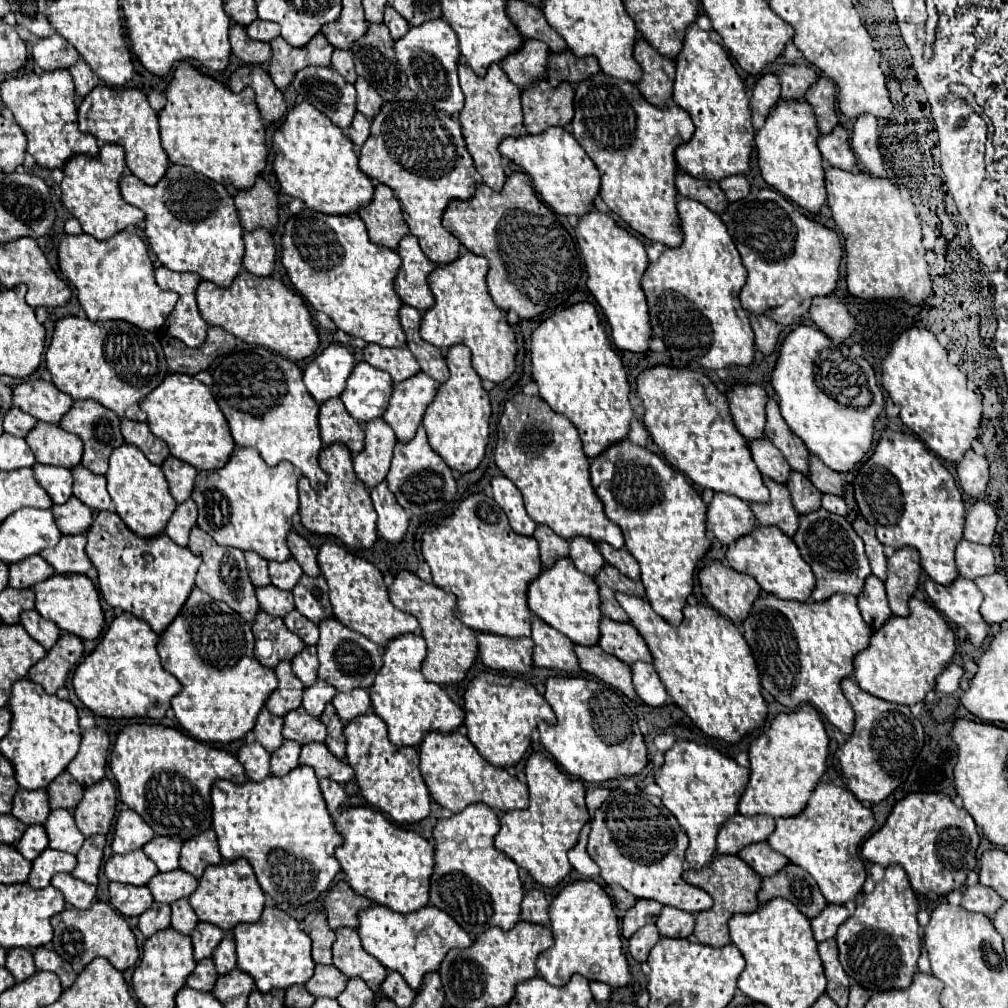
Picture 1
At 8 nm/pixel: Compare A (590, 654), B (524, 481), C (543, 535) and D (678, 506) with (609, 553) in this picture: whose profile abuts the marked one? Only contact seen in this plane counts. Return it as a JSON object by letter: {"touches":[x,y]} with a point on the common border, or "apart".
{"A":"apart","B":{"touches":[610,544]},"C":"apart","D":{"touches":[634,559]}}

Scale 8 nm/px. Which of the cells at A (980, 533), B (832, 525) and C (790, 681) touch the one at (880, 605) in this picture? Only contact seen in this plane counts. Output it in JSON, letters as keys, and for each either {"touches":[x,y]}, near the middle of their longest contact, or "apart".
{"A":"apart","B":{"touches":[863,584]},"C":{"touches":[862,616]}}

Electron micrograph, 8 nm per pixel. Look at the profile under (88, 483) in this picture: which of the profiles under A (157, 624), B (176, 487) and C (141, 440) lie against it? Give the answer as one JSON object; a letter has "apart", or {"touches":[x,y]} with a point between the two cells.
{"A":{"touches":[104,509]},"B":"apart","C":"apart"}

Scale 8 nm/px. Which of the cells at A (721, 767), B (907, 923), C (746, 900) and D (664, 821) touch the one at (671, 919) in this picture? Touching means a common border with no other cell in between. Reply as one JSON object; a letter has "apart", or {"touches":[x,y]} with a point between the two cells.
{"A":"apart","B":"apart","C":{"touches":[694,925]},"D":{"touches":[679,908]}}

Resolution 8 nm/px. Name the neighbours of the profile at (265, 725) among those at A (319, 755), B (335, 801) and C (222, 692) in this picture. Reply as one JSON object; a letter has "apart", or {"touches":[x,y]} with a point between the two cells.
{"A":"apart","B":"apart","C":{"touches":[256,718]}}

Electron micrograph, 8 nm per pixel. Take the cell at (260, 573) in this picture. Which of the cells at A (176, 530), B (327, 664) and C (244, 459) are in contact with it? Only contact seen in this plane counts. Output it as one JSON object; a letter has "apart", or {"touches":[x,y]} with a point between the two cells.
{"A":"apart","B":"apart","C":{"touches":[257,553]}}

